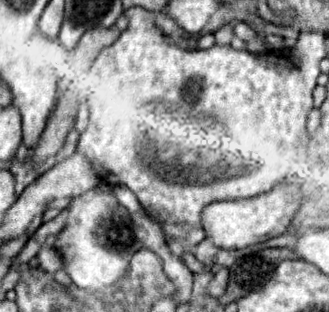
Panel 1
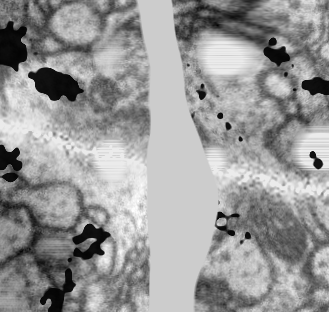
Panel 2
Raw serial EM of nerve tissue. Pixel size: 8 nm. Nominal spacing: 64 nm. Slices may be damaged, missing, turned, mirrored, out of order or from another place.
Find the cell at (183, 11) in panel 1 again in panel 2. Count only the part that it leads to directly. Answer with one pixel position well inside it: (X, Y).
(75, 25)

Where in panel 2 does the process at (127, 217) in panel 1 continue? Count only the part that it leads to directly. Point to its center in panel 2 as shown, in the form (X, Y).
(238, 259)

